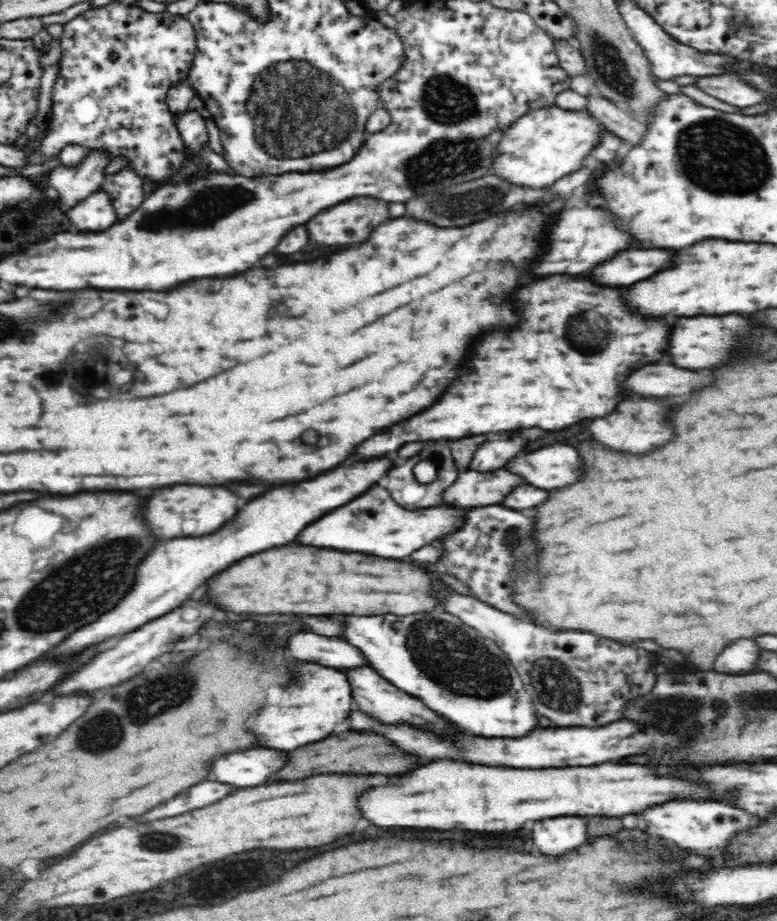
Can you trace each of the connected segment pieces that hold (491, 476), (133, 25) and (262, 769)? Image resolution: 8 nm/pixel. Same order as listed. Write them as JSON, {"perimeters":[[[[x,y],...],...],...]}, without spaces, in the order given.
{"perimeters":[[[[468,468],[458,473],[456,480],[441,494],[441,504],[456,509],[500,504],[516,484],[522,484],[522,480],[504,468],[486,474]]],[[[109,2],[102,8],[88,9],[87,11],[77,15],[72,20],[63,24],[64,34],[60,36],[60,48],[62,48],[62,56],[60,56],[60,72],[52,90],[52,122],[49,124],[49,130],[46,136],[42,138],[40,146],[34,148],[28,154],[28,164],[43,164],[54,156],[58,156],[59,152],[68,144],[77,144],[79,147],[87,148],[89,151],[103,151],[108,159],[123,156],[128,160],[128,166],[132,166],[132,170],[136,170],[138,176],[144,176],[152,182],[166,182],[170,180],[184,164],[187,156],[184,155],[183,140],[180,136],[177,124],[174,124],[174,114],[170,112],[169,105],[166,104],[166,95],[168,89],[175,85],[179,80],[186,79],[193,64],[194,55],[197,49],[196,33],[194,33],[193,24],[180,14],[170,14],[169,11],[146,12],[142,8],[136,6],[126,6],[120,2]]],[[[252,748],[230,752],[212,760],[210,776],[216,782],[232,784],[238,790],[245,789],[266,784],[278,764],[282,764],[282,752],[270,748]]]]}

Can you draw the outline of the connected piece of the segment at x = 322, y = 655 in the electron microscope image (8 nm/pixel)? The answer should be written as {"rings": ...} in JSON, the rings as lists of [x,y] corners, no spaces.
{"rings":[[[296,632],[286,640],[290,658],[300,662],[316,662],[332,668],[354,668],[369,666],[360,652],[354,652],[355,647],[346,644],[346,640],[318,636],[314,632]]]}

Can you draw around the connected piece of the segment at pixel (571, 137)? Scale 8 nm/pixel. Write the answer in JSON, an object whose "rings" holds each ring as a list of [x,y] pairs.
{"rings":[[[554,104],[528,110],[528,114],[514,120],[506,131],[502,152],[498,152],[498,164],[494,164],[494,174],[520,186],[546,188],[584,166],[584,158],[590,158],[590,152],[601,144],[606,128],[600,122],[586,109],[563,109]]]}

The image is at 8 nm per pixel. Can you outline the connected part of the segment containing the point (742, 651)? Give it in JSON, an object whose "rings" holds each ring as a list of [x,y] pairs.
{"rings":[[[740,638],[722,650],[722,654],[713,664],[713,670],[729,675],[754,673],[758,658],[760,658],[758,644],[750,638]]]}

